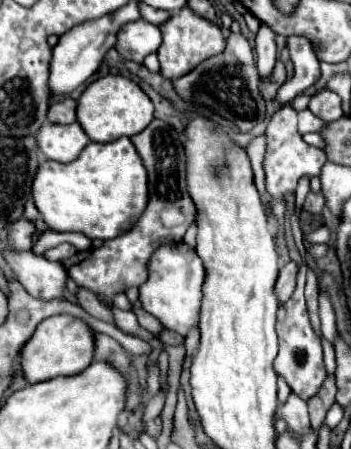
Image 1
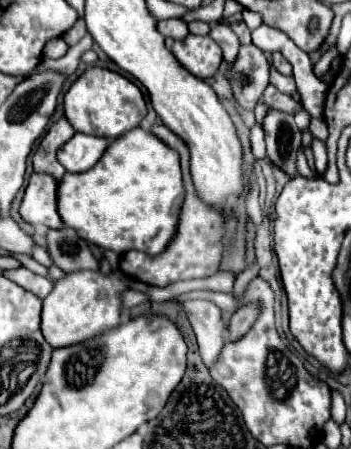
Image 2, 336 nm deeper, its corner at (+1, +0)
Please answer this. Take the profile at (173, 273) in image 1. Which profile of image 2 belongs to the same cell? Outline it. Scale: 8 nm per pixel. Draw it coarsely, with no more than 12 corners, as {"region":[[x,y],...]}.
{"region":[[185,301],[201,358],[211,366],[225,344],[223,312]]}

